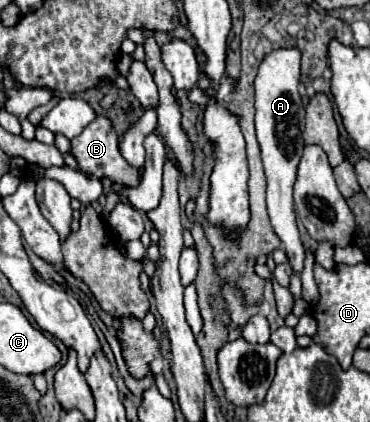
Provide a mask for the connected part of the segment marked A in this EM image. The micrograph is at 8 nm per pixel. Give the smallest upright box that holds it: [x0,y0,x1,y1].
[256,48,304,274]

